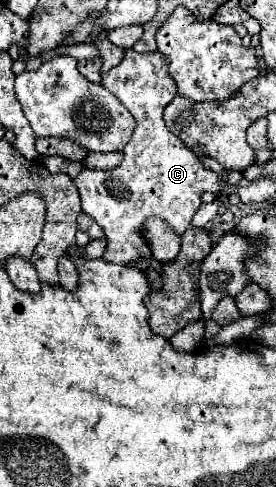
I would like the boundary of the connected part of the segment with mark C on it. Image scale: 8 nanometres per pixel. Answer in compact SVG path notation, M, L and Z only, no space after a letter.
M128 49L128 57L124 57L118 67L102 75L102 85L112 91L138 121L132 141L124 147L120 167L110 171L82 169L82 173L74 179L82 199L82 211L104 229L108 243L102 259L108 263L130 265L140 257L152 255L140 235L140 227L148 217L168 221L174 231L182 235L190 227L190 221L202 203L200 195L204 191L220 195L220 181L236 185L243 179L241 173L234 171L228 171L228 177L220 179L164 127L162 111L178 95L176 81L170 77L166 67L168 61L160 51L136 53L134 49Z

